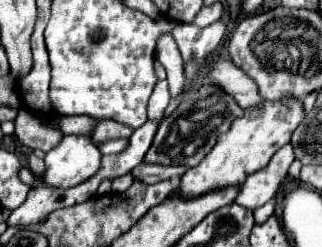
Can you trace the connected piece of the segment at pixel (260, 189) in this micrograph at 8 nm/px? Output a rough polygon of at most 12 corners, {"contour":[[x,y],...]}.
{"contour":[[288,143],[244,181],[234,203],[252,211],[280,191],[292,161]]}

